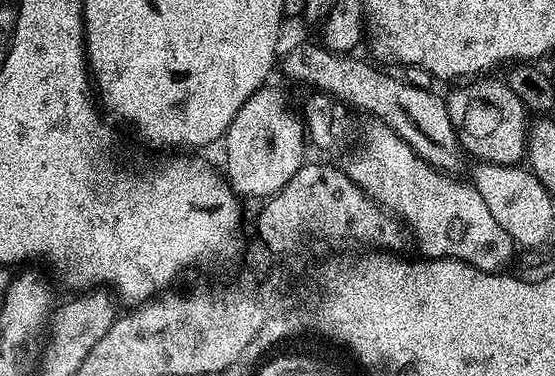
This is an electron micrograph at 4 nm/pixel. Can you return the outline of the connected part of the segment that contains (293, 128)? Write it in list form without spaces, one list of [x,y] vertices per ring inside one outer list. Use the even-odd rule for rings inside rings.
[[[265,84],[233,116],[221,146],[227,149],[225,176],[240,195],[266,200],[284,190],[293,180],[297,168],[305,161],[303,153],[309,150],[305,137],[305,123],[298,113],[291,111],[287,98],[272,84]]]

